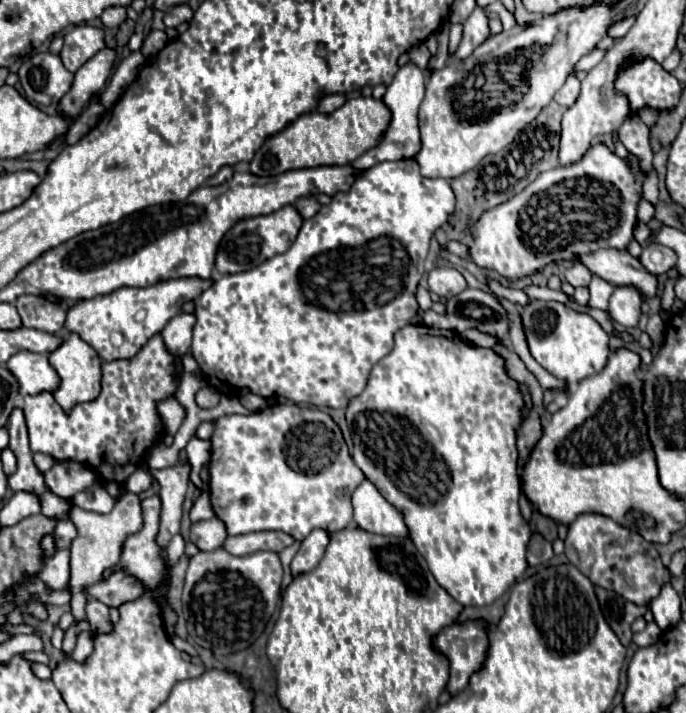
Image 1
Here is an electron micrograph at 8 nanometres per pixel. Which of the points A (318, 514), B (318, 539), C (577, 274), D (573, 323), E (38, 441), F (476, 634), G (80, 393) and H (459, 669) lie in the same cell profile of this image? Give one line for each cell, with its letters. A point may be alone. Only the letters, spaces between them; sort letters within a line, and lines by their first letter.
A
B
C
D
E
F H
G

